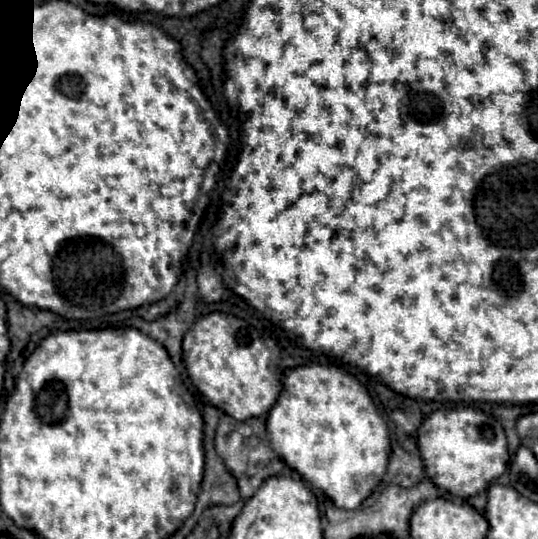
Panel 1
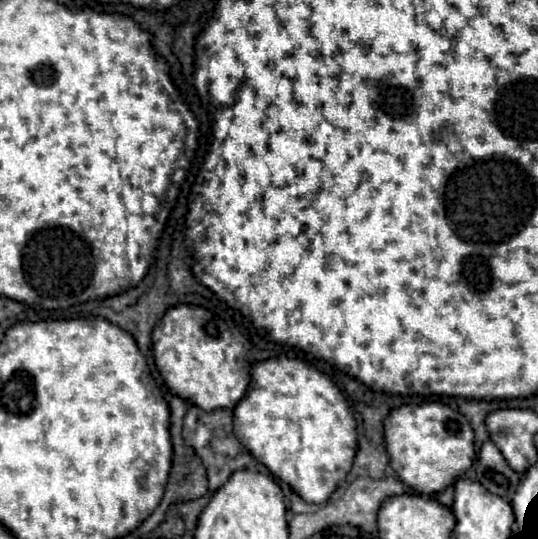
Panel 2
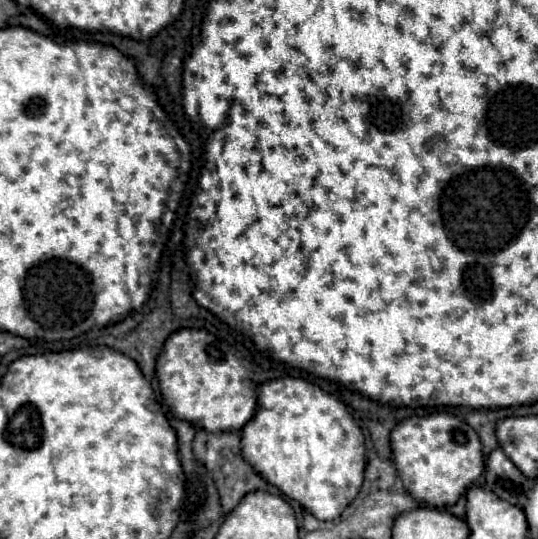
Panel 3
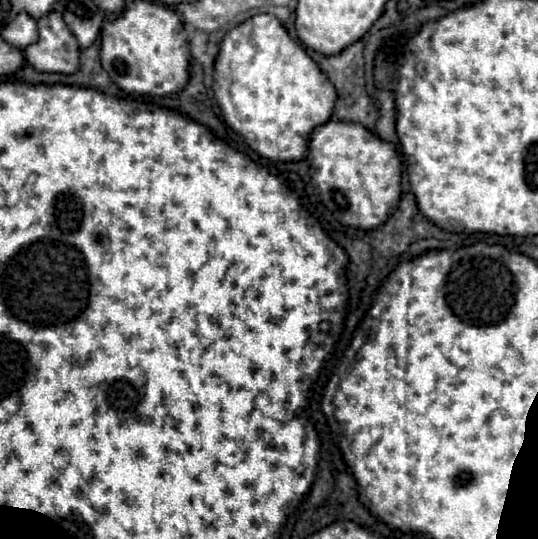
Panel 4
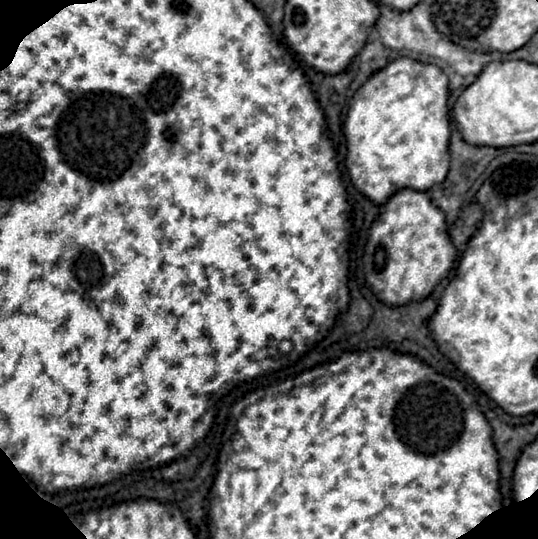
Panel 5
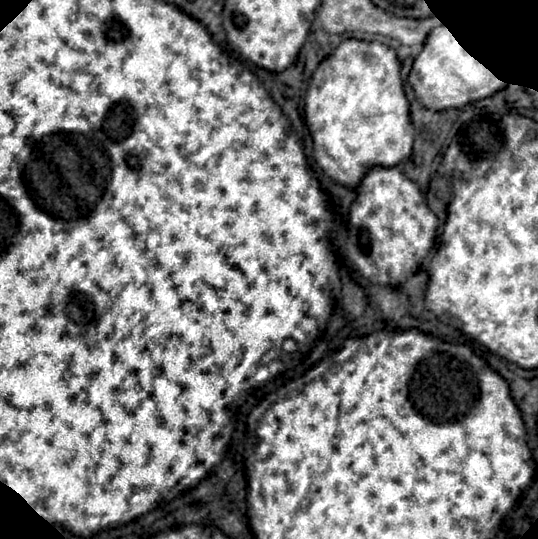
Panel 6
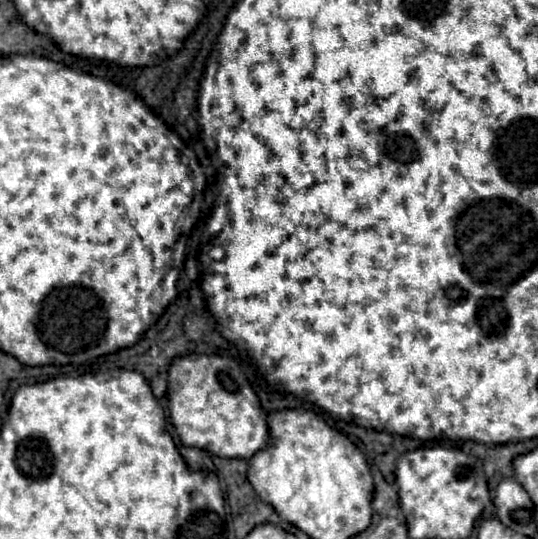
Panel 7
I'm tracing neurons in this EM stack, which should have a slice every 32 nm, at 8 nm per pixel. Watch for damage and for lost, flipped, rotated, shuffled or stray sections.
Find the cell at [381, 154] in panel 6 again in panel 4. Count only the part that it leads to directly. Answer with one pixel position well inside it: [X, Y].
[269, 91]

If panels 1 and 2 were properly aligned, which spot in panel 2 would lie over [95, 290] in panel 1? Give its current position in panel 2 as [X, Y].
[63, 280]

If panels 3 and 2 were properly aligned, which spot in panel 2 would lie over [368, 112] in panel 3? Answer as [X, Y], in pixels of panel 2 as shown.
[378, 98]

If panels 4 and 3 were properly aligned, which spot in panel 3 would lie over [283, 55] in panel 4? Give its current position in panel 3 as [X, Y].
[300, 482]

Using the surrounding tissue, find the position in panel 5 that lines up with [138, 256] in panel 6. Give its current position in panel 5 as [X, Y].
[155, 228]

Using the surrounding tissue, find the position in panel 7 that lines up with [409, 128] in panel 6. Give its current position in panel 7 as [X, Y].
[263, 496]

